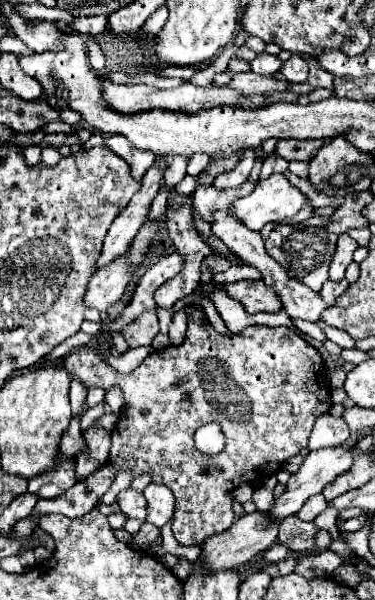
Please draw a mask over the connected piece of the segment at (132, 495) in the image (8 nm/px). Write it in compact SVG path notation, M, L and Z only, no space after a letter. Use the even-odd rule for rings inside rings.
M125 489L119 493L119 507L121 511L131 517L131 519L137 519L137 521L145 521L145 515L147 515L147 503L145 503L145 497L141 491L135 491L135 489Z

